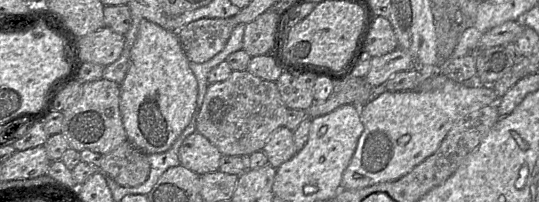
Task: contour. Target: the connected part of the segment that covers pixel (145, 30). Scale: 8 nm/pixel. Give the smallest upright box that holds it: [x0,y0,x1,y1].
[120,19,198,154]

